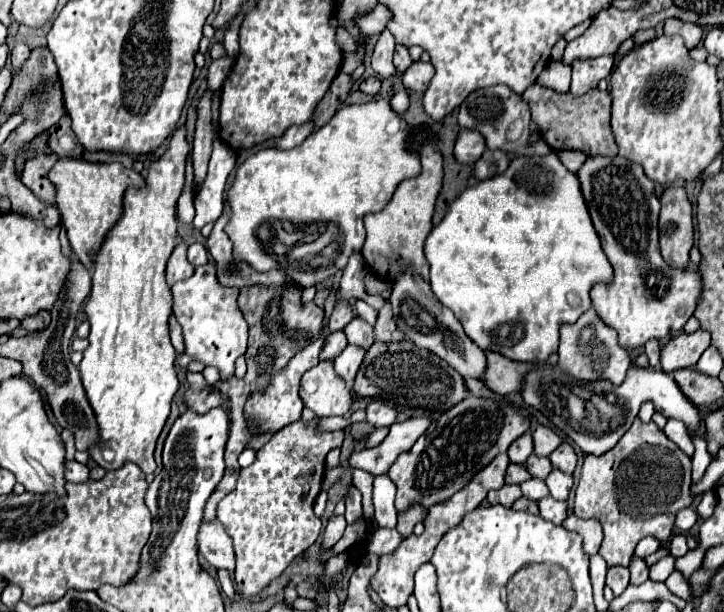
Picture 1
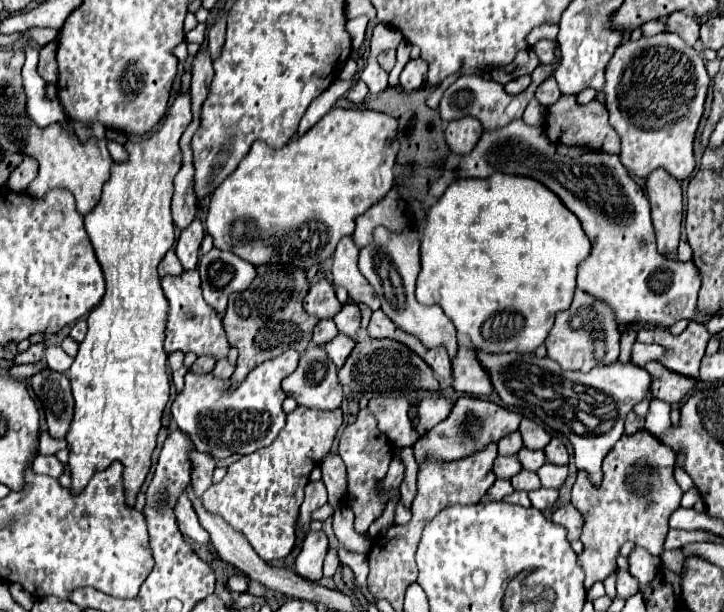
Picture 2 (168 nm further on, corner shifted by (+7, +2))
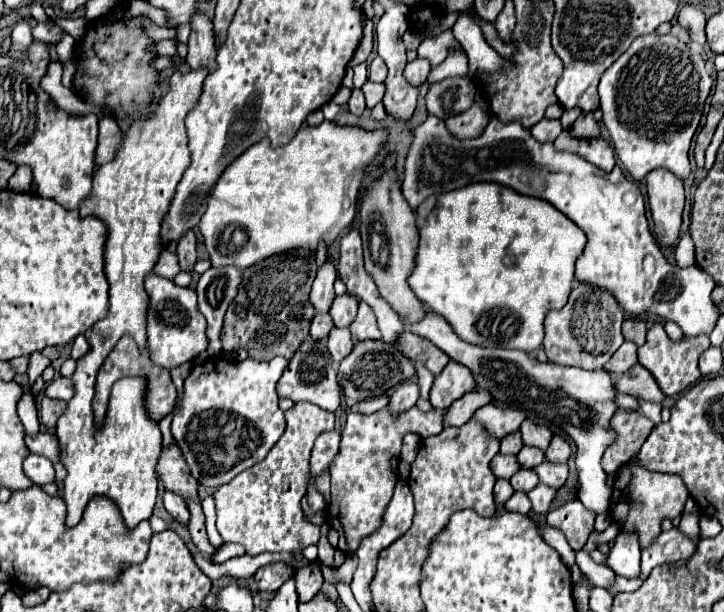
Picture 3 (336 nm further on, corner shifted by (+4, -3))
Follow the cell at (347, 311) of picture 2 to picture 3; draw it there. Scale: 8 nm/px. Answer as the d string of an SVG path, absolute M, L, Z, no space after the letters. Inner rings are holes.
M345 293L343 297L335 297L329 315L335 321L335 327L351 327L357 317L357 299Z

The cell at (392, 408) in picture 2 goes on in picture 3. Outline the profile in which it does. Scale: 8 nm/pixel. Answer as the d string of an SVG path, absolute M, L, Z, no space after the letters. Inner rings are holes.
M403 383L397 391L389 397L389 411L391 415L399 415L403 411L409 411L419 399L419 387L415 383Z

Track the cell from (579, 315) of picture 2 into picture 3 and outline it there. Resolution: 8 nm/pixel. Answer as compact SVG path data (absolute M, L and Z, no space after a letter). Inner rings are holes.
M575 283L567 305L561 311L547 313L545 317L545 353L551 363L563 367L575 365L587 371L603 369L603 365L625 341L621 335L623 319L623 311L611 293L599 287Z

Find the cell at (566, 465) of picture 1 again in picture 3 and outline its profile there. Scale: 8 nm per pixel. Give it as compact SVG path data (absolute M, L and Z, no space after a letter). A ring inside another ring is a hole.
M555 435L551 445L545 451L545 459L551 461L551 463L567 463L567 459L569 459L569 443L563 437Z

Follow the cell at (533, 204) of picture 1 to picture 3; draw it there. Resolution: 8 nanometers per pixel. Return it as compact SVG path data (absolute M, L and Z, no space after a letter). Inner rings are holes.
M471 183L461 189L447 191L437 197L437 207L427 215L425 225L419 229L419 249L417 249L417 265L409 277L409 285L413 293L435 313L439 313L447 323L451 323L453 331L467 343L479 345L479 347L501 347L501 349L521 349L525 353L531 353L541 347L543 335L545 335L545 315L551 309L561 309L567 303L567 297L571 293L571 285L575 279L575 261L583 253L587 245L587 235L563 213L559 213L555 207L549 205L549 201L521 195L509 187L503 187L499 183Z

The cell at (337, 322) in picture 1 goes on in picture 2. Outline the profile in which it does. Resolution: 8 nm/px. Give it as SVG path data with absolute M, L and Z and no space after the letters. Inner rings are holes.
M320 280L318 284L310 286L308 294L304 296L304 308L318 318L334 318L342 304L334 294L334 286L328 280Z

